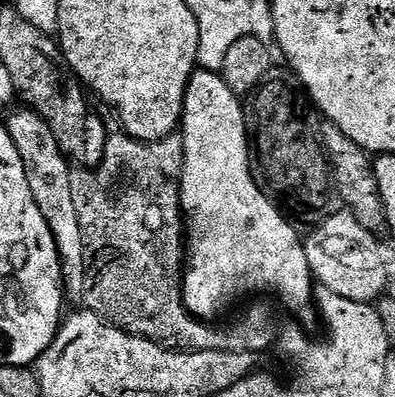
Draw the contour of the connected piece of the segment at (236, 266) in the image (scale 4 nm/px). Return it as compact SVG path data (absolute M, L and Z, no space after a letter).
M193 77L189 82L189 88L185 94L185 103L181 113L179 124L179 138L181 141L181 156L179 162L183 165L181 173L181 214L183 216L183 235L187 240L187 266L181 277L181 296L183 305L189 311L189 316L202 321L217 321L224 311L229 311L240 299L245 299L249 291L266 291L274 295L283 306L295 314L301 315L308 307L312 308L315 303L315 280L311 273L311 265L307 261L307 253L302 236L297 236L297 231L292 222L271 202L256 181L253 179L253 168L249 165L248 154L243 149L248 148L249 134L245 128L245 109L242 100L237 100L238 92L228 87L227 82L220 77Z

